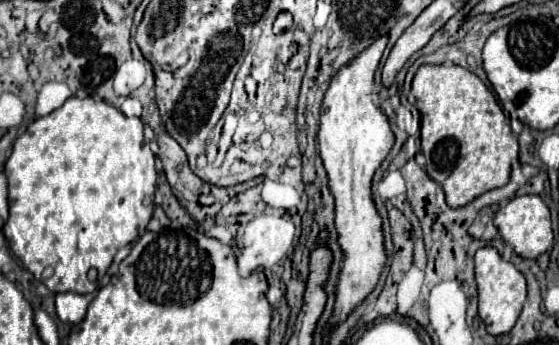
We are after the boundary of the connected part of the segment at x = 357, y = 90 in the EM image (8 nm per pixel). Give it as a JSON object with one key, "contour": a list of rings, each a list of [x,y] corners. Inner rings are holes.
{"contour":[[[388,35],[378,37],[370,47],[358,53],[348,65],[344,65],[330,81],[320,109],[318,147],[324,161],[330,191],[336,201],[336,229],[338,243],[344,249],[344,265],[336,285],[336,305],[332,325],[344,321],[356,305],[376,287],[382,273],[386,251],[382,237],[382,219],[376,213],[370,195],[370,183],[374,171],[394,145],[394,133],[386,113],[374,103],[374,73],[382,59]]]}

